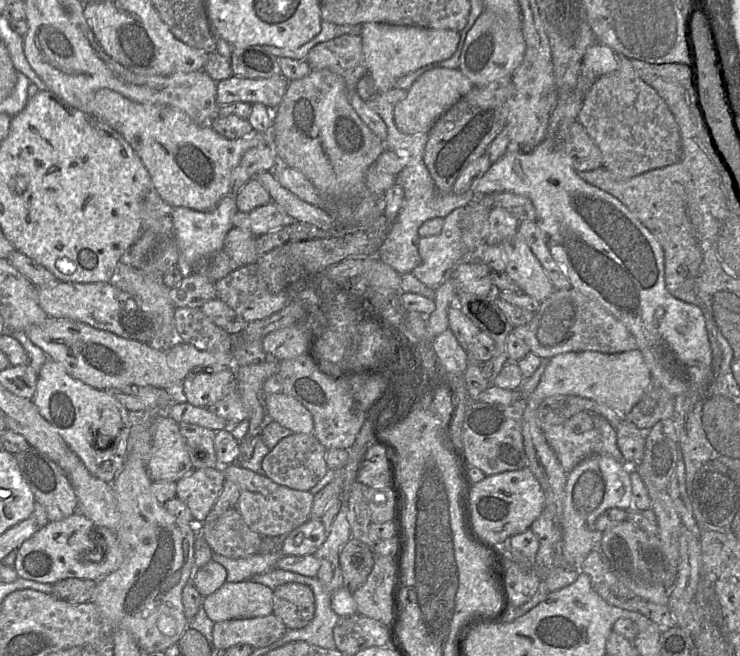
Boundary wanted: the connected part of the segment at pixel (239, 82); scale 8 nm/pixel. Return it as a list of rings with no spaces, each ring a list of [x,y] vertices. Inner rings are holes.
[[[282,74],[271,78],[242,78],[231,75],[216,83],[217,105],[233,102],[261,103],[276,109],[288,87],[289,80]]]

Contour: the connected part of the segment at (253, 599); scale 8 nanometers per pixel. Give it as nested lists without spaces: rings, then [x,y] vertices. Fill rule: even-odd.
[[[251,580],[225,582],[218,590],[204,597],[203,608],[214,622],[267,616],[273,611],[273,591],[268,586]]]

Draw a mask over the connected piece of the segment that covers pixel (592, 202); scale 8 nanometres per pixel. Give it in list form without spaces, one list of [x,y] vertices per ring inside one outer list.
[[[546,136],[529,153],[506,151],[475,184],[473,191],[476,196],[508,192],[532,201],[536,222],[546,236],[551,256],[568,278],[571,288],[600,304],[628,329],[636,339],[651,376],[669,394],[675,398],[700,393],[710,383],[712,350],[702,309],[676,299],[667,291],[664,252],[657,239],[618,199],[579,178],[563,142]]]

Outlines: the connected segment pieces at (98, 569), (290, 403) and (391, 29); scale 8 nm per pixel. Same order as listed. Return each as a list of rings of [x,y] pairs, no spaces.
[[[79,511],[60,521],[49,521],[17,549],[14,569],[18,577],[55,584],[66,578],[97,581],[117,570],[124,561],[124,549],[116,531],[94,523]]]
[[[285,393],[265,395],[270,418],[293,433],[311,434],[314,422],[311,413],[295,398]]]
[[[369,22],[361,26],[362,52],[367,75],[374,81],[377,94],[394,88],[396,81],[428,64],[449,59],[456,51],[460,32]]]

